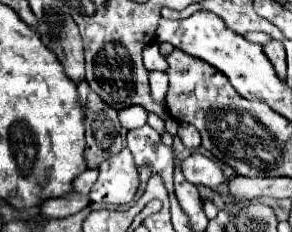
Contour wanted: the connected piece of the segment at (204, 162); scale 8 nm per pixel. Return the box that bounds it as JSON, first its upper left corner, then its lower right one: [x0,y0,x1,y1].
[181,153,225,187]

